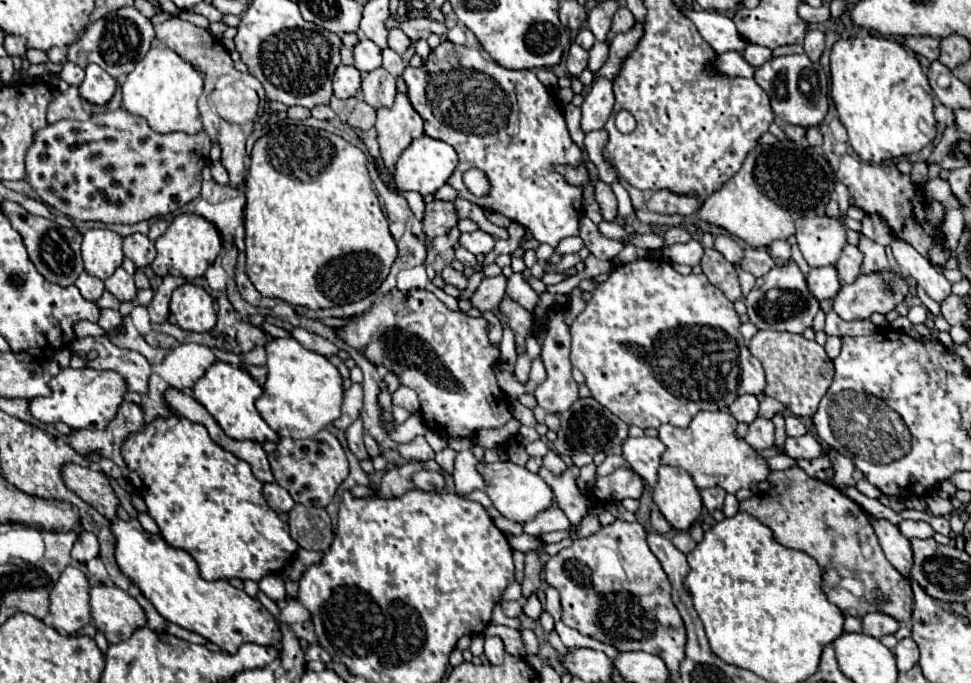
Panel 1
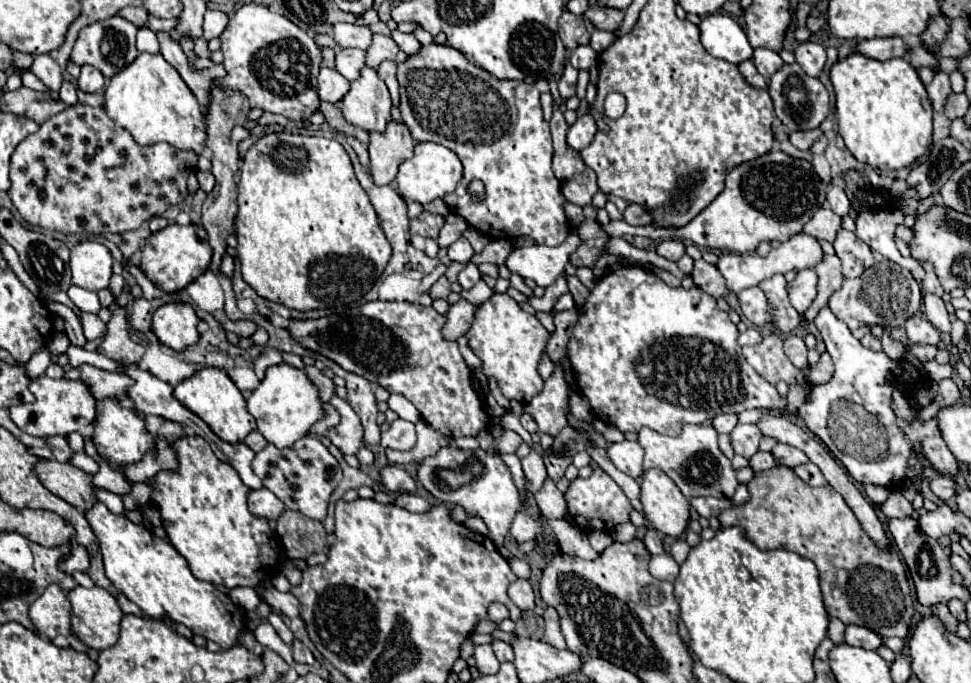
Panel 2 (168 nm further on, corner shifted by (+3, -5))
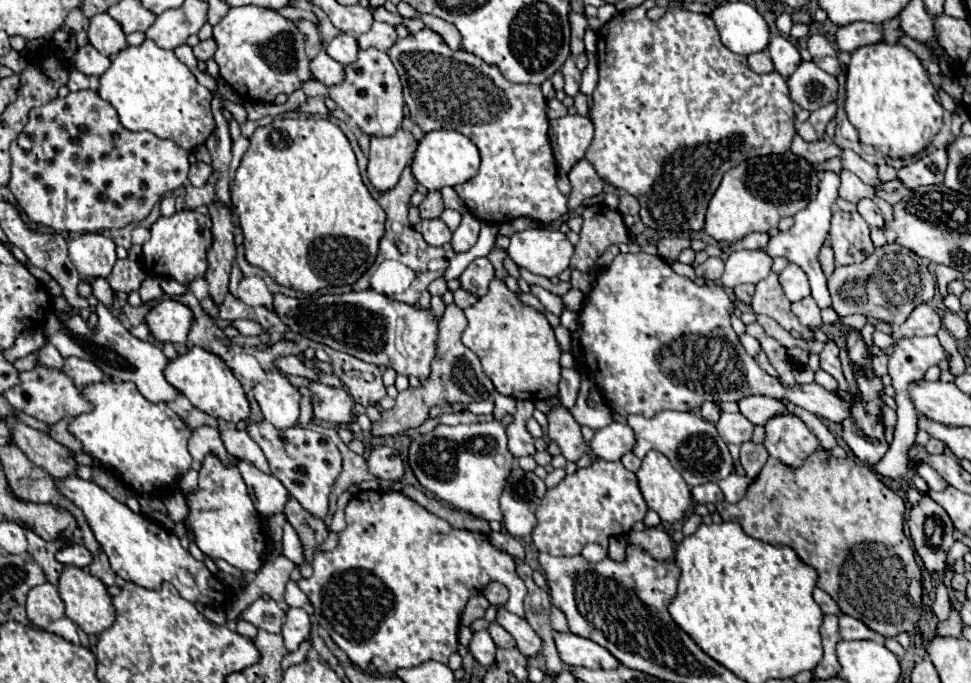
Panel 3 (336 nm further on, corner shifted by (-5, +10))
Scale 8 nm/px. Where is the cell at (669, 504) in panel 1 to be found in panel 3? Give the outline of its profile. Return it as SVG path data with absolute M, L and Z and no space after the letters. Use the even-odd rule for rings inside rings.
M651 450L641 460L641 468L635 474L637 474L639 488L641 488L641 494L643 494L645 502L647 502L647 506L653 512L657 512L663 522L679 522L687 514L689 504L691 504L691 490L685 484L685 480L681 478L681 474L669 464L669 460L661 452Z

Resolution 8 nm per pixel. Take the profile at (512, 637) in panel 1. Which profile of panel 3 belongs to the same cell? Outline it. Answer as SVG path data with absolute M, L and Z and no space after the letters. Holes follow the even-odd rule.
M491 622L489 628L487 628L487 632L491 634L493 642L495 642L499 648L513 648L513 646L515 646L513 636L511 636L505 628L501 628L497 622Z

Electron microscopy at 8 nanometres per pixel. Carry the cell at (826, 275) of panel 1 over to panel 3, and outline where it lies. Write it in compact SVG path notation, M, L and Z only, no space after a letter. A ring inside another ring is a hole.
M787 264L787 268L779 274L779 284L791 302L799 302L811 294L807 274L797 264Z

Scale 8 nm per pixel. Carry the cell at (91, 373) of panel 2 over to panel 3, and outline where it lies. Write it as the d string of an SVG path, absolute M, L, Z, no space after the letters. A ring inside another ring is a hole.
M67 358L65 366L61 368L61 372L65 376L71 376L73 384L77 388L85 388L87 384L93 382L101 382L103 380L103 372L89 360L81 360L81 358Z

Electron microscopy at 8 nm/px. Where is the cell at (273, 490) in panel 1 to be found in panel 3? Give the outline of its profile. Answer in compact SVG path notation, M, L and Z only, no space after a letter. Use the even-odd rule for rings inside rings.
M239 460L237 468L239 468L239 474L245 480L247 488L251 490L255 510L261 516L269 518L277 512L283 512L283 508L287 504L287 490L273 474L265 474L259 468L255 468L253 464L247 464L245 460Z

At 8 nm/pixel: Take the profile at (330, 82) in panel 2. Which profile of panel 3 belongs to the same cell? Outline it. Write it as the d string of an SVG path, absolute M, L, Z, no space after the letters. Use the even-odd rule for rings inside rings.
M321 50L311 62L311 74L315 80L323 82L325 86L335 86L343 80L343 66Z

